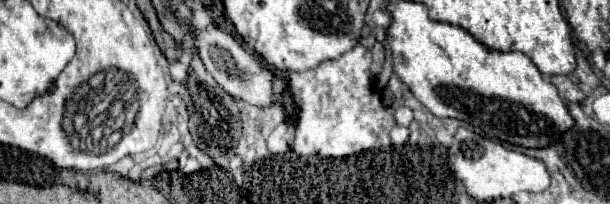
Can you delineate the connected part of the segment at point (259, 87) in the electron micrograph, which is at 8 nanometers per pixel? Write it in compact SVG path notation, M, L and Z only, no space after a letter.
M213 23L213 26L207 26L205 30L195 30L193 32L193 46L197 48L207 72L217 80L217 84L231 94L237 100L245 100L253 106L265 108L277 104L277 96L273 92L273 72L267 70L255 56L251 56L235 36L227 34L220 26Z

